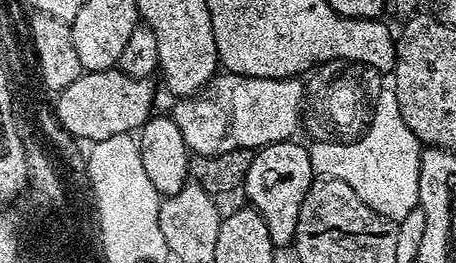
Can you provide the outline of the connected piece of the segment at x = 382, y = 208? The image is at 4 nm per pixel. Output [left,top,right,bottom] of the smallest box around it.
[309,88,424,223]

